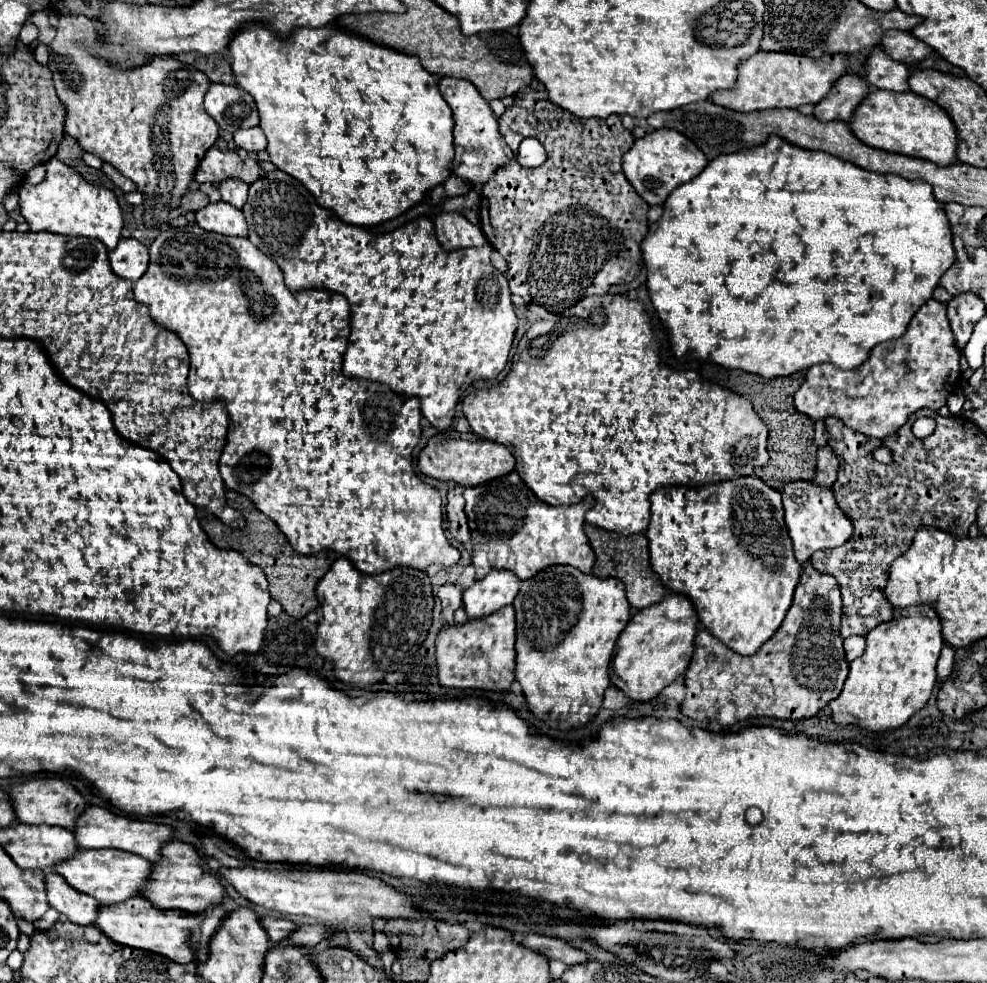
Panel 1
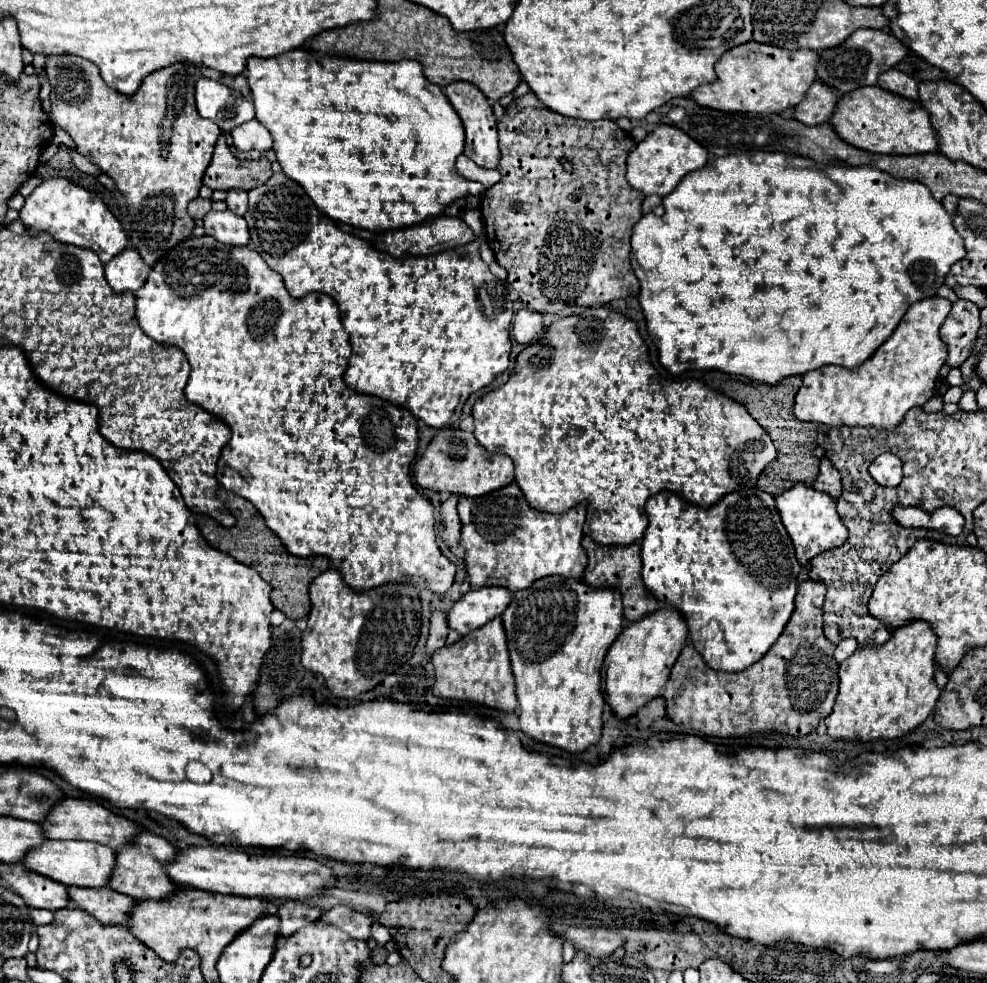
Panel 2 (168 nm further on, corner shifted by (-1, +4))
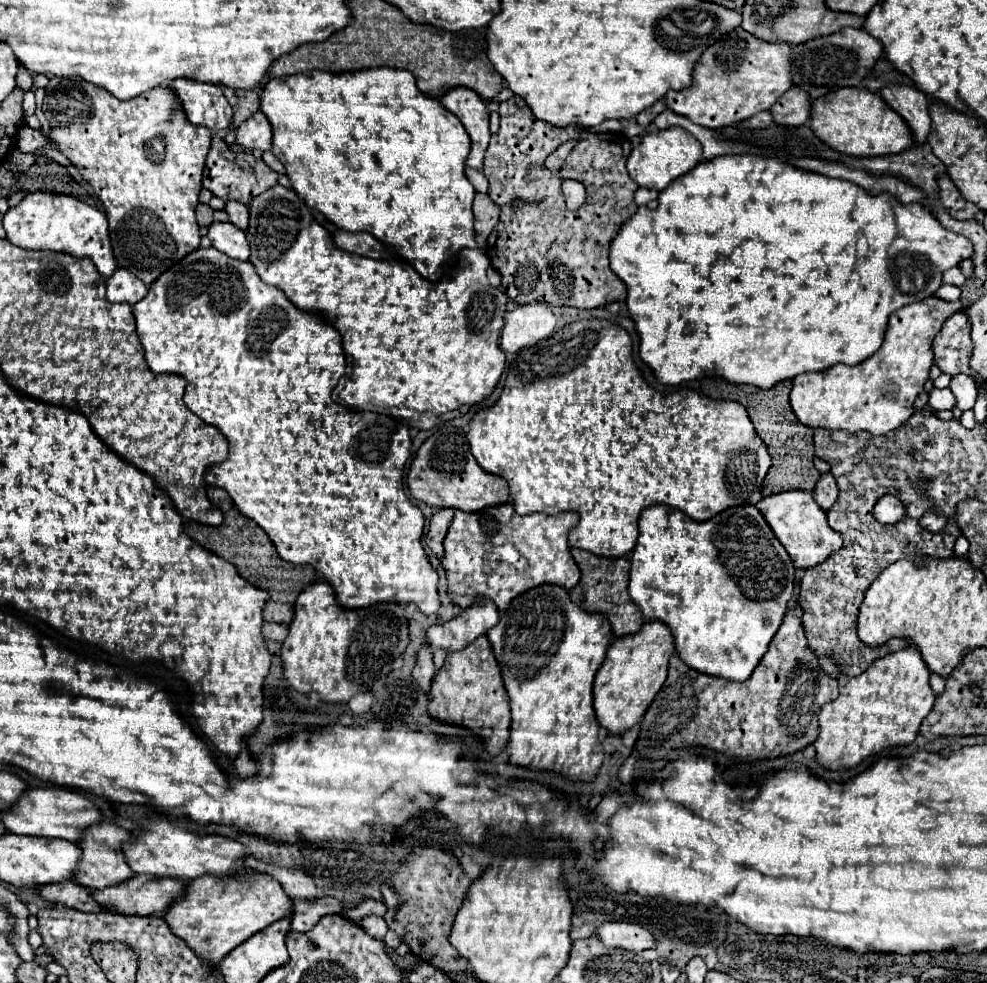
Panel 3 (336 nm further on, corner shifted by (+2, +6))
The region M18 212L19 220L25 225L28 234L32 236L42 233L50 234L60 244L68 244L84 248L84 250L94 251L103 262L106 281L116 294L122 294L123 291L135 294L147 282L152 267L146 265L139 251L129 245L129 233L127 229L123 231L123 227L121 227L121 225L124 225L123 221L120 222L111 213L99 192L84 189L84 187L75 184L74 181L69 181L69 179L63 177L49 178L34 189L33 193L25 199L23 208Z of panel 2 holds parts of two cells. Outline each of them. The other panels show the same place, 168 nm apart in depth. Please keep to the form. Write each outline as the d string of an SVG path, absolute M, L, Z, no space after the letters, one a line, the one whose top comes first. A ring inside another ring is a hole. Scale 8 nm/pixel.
M63 177L44 180L24 201L23 208L18 211L19 220L23 222L28 234L50 234L56 242L94 251L103 264L129 246L129 233L123 231L123 221L119 221L109 207L103 202L99 192L93 192L74 181Z
M132 245L123 249L111 262L104 264L104 274L113 292L135 294L147 282L151 266L146 265L139 251Z

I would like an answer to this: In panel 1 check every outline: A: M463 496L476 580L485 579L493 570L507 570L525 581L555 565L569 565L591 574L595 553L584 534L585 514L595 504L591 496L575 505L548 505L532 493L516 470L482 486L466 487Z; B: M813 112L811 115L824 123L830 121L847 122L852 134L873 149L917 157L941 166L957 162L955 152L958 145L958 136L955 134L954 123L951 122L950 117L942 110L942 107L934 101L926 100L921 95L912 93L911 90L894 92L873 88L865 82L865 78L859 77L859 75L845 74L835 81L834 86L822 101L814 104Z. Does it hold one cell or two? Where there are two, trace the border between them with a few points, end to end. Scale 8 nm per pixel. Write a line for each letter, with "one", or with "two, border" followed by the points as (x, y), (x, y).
A: one
B: two, border (871, 87), (851, 113), (848, 122)

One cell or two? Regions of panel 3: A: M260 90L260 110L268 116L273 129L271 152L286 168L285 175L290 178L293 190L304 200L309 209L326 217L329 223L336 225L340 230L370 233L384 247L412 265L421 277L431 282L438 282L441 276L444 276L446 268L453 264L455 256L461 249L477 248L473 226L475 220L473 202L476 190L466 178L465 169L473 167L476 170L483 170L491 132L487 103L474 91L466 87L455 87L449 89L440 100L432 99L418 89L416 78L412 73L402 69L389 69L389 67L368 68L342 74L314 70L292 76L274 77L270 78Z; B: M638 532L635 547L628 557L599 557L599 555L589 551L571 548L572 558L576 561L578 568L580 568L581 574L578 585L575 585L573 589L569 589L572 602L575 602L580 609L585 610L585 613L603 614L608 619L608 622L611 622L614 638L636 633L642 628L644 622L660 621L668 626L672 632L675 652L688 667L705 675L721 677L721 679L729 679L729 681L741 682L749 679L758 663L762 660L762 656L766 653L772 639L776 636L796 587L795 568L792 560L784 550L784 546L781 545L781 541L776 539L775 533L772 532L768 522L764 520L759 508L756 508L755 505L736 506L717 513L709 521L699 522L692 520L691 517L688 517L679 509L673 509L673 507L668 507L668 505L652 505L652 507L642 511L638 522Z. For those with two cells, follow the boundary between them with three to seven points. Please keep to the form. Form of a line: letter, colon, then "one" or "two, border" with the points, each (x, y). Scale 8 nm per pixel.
A: two, border (439, 100), (459, 121), (469, 137), (470, 147), (465, 159), (467, 166)
B: two, border (628, 557), (627, 593), (630, 600), (647, 621)

